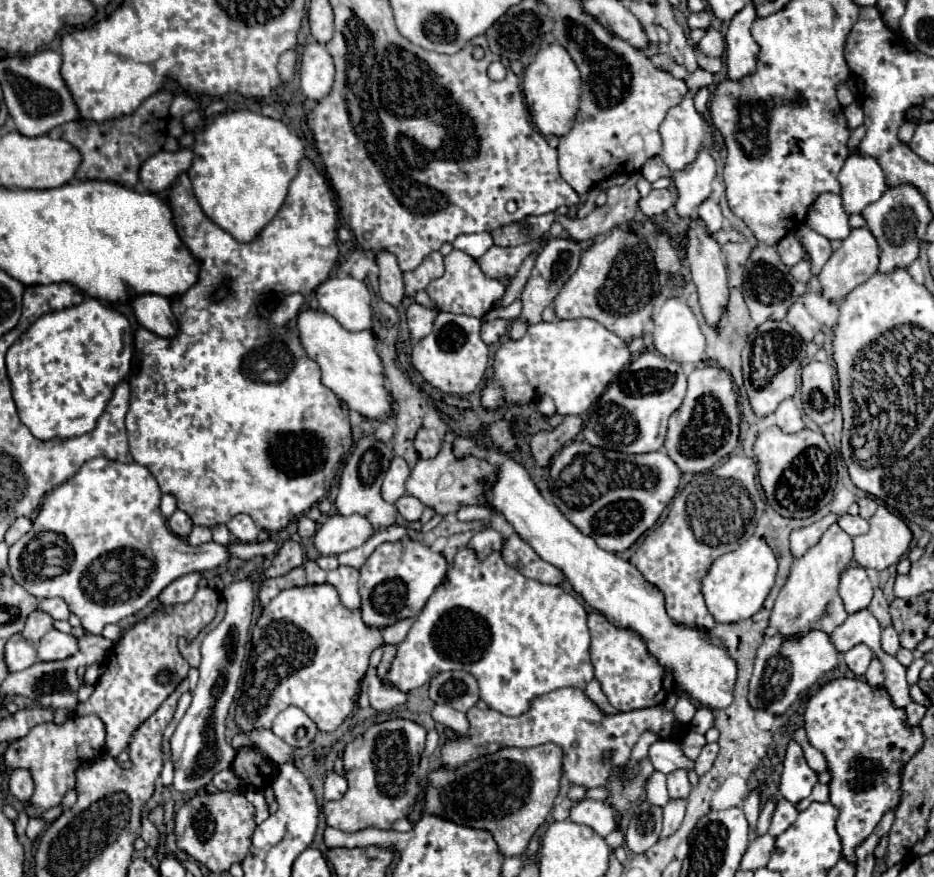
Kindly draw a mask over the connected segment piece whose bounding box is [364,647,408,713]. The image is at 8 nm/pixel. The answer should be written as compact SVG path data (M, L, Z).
M383 648L375 649L370 656L369 668L364 677L364 683L368 687L368 699L370 699L370 707L378 713L386 713L390 709L396 709L400 705L404 705L408 701L408 693L402 691L390 691L380 683L376 668L382 658Z

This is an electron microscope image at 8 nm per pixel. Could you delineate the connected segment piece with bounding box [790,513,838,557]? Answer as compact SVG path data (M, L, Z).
M828 513L824 519L808 525L808 527L802 527L802 529L796 529L792 531L790 535L790 551L794 557L802 557L812 545L816 545L820 541L820 537L824 535L824 531L838 521L838 515L834 513Z

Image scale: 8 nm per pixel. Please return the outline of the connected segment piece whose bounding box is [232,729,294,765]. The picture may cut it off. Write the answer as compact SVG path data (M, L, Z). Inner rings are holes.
M254 729L250 733L238 733L232 739L232 747L240 749L244 745L254 745L258 747L270 761L282 765L282 763L292 763L294 761L294 749L278 739L272 731L268 729Z

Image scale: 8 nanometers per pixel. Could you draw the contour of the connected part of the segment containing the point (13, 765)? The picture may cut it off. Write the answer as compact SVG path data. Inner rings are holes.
M72 717L64 725L42 723L30 729L30 733L22 739L10 743L8 751L4 753L4 765L10 769L30 769L34 779L34 795L32 805L26 807L30 817L42 815L46 809L60 803L60 799L74 789L76 783L76 769L94 757L104 753L104 723L94 717Z

